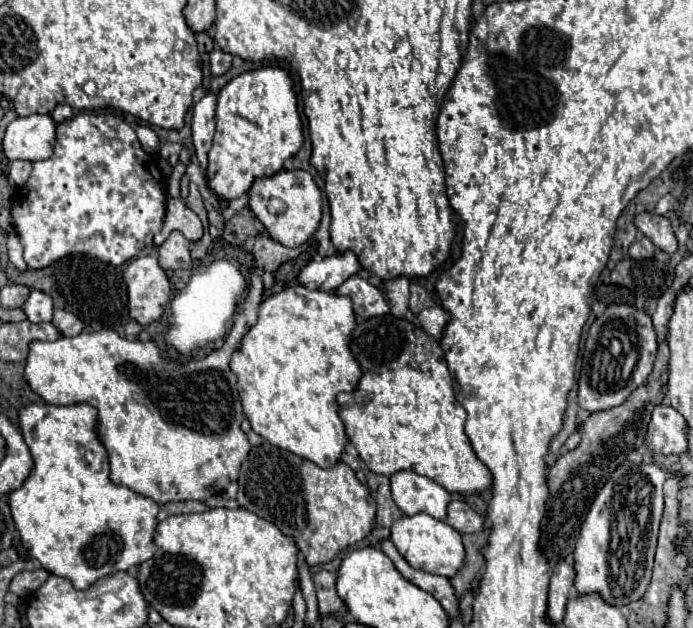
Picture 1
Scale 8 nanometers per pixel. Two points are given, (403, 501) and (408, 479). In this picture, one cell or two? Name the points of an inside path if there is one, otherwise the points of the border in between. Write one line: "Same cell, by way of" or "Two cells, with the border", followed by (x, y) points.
Same cell, by way of (397, 495)

